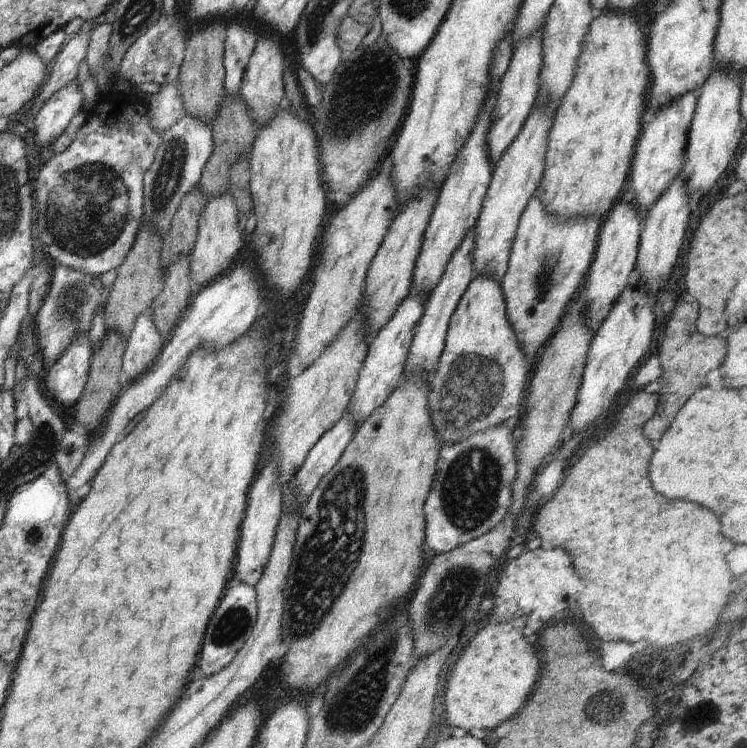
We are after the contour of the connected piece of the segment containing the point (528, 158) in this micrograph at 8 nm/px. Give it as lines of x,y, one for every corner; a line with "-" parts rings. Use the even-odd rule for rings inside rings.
546,106
532,109
528,120
508,150
498,160
493,170
488,192
482,202
482,208
476,221
474,232
474,250
472,250
472,266
475,276
490,276
501,283
508,268
510,249
518,222
544,176
546,150
548,150
548,134
552,126
552,112

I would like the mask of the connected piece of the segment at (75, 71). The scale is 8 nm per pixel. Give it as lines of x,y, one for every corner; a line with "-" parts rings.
90,32
76,34
63,50
56,56
55,61
50,66
47,82
41,87
41,90
34,100
33,113
48,101
54,93
60,91
65,85
68,85
77,76
81,76
82,65
88,53

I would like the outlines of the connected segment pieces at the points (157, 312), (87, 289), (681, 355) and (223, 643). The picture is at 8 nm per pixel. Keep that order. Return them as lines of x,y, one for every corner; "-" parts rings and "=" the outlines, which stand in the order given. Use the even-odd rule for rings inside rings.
185,255
166,268
162,293
150,307
154,325
166,342
170,341
174,328
198,289
192,280
189,256
=
62,265
54,270
52,282
50,282
50,291
33,310
40,332
39,345
44,355
43,362
37,366
38,370
45,362
52,361
54,363
58,358
61,358
61,355
68,349
78,333
88,334
91,319
100,306
105,306
107,296
108,294
104,292
99,276
84,275
81,271
=
684,301
674,308
664,334
660,336
657,354
662,366
662,376
658,380
662,384
659,391
660,404
657,406
655,415
642,427
642,434
650,441
660,440
664,436
680,408
692,394
696,394
697,390
707,386
708,373
720,368
726,358
727,342
724,336
703,335
696,326
698,317
699,303
=
238,581
230,582
216,608
214,616
208,622
208,640
204,634
202,650
197,662
206,677
223,670
238,655
250,638
257,620
257,591
251,585

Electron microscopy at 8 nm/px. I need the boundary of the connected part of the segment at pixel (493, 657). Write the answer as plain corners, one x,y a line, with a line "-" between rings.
521,616
507,622
492,620
480,629
456,662
453,674
446,678
444,706
450,726
471,729
496,729
512,718
528,700
541,673
538,649
526,640
522,629
527,617

